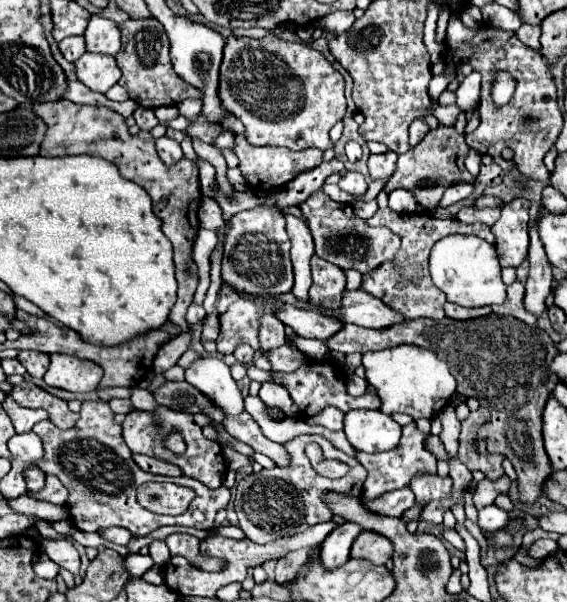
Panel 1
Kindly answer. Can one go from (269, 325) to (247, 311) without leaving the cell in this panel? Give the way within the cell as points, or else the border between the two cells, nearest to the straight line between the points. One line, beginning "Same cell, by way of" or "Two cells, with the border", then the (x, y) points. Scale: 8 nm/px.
Two cells, with the border (261, 350), (261, 344), (259, 341), (259, 321), (261, 315), (273, 315)

